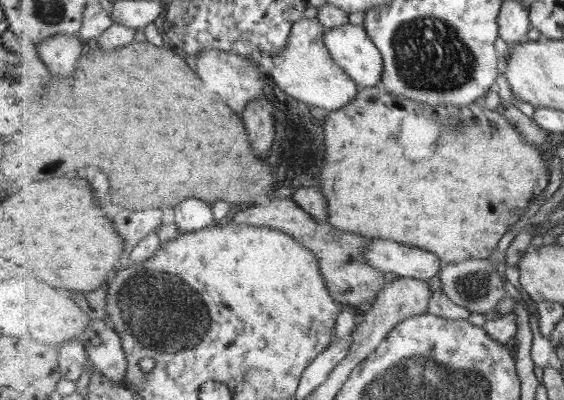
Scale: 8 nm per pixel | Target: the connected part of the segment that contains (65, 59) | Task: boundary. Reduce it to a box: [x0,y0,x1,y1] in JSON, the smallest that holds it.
[32,35,84,77]

